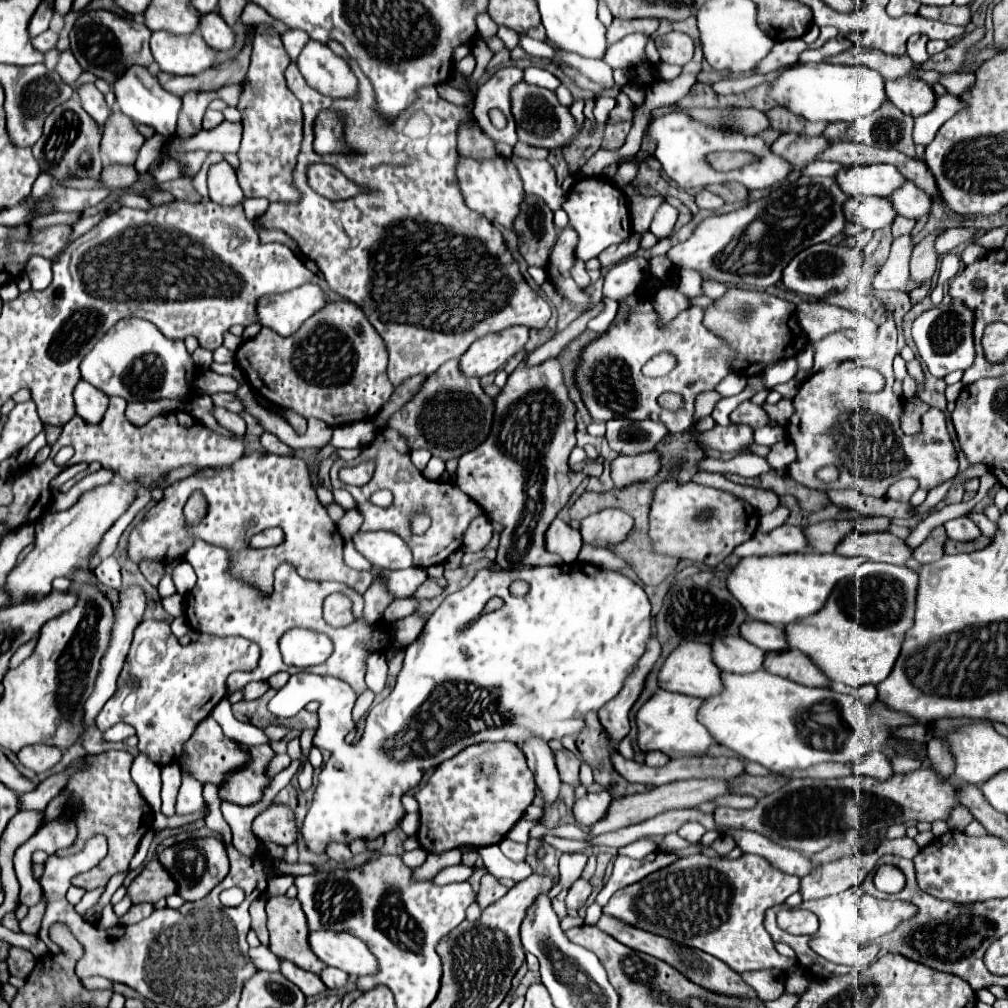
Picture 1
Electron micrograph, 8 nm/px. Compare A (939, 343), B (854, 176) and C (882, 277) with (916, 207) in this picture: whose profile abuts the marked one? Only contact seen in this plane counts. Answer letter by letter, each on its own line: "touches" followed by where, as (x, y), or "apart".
A: apart
B: touches (896, 187)
C: apart

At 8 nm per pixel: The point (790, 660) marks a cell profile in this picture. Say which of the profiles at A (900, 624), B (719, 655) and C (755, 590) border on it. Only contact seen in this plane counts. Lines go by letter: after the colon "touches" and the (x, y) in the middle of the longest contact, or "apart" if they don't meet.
A: touches (812, 662)
B: touches (763, 660)
C: apart

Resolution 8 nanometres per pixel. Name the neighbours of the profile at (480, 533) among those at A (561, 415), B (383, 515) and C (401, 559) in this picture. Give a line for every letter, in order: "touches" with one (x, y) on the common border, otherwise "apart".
A: touches (487, 516)
B: touches (467, 526)
C: apart

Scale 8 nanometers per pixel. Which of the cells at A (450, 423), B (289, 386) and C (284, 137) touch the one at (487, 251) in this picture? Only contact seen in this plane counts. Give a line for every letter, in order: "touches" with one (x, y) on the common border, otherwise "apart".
A: touches (440, 366)
B: touches (376, 332)
C: touches (300, 143)

